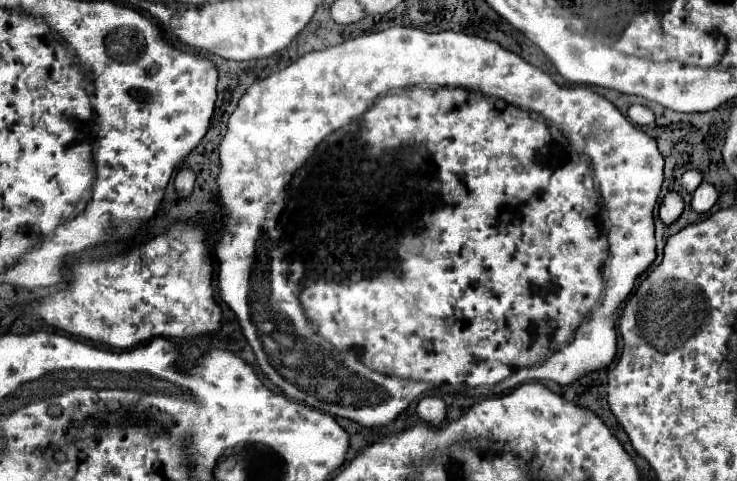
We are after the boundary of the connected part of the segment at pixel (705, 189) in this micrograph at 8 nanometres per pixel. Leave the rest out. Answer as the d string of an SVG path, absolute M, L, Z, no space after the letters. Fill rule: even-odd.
M702 183L702 185L696 189L696 193L692 195L690 207L692 207L692 211L696 211L696 213L706 213L706 211L710 211L710 207L716 203L716 199L718 199L716 189L714 189L710 183Z

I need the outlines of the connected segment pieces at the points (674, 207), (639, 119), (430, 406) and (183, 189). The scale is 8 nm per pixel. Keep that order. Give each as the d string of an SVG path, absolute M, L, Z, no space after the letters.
M668 193L668 195L664 197L664 201L662 201L662 205L660 205L658 215L660 215L660 219L662 219L666 225L670 225L670 223L674 223L674 221L682 215L682 209L684 209L682 197L680 197L678 193Z
M632 105L628 109L628 117L636 125L650 125L650 123L654 123L654 113L648 107L644 107L644 105Z
M424 397L424 399L420 399L416 411L418 411L418 417L424 423L434 425L434 427L442 425L442 421L446 417L446 407L444 407L444 401L440 397Z
M182 167L174 179L174 187L180 199L186 199L194 189L194 173L188 167Z

